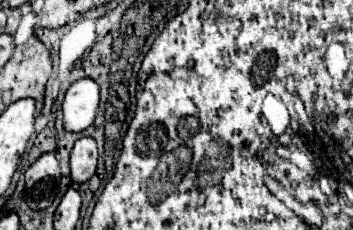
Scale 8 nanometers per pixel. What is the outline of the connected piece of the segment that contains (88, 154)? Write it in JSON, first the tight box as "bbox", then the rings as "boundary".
{"bbox":[71,136,97,184],"boundary":[[[83,136],[71,150],[71,180],[73,184],[85,184],[97,170],[97,144],[93,138]]]}

